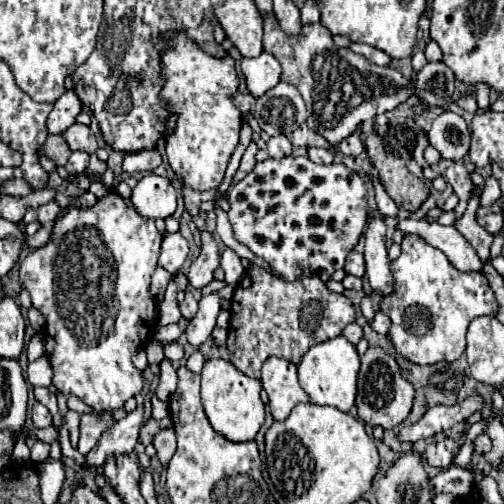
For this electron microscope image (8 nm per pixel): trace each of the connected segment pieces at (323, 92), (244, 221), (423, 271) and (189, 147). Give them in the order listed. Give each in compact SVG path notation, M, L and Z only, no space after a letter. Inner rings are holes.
M264 14L264 52L278 58L282 64L282 80L294 84L306 102L308 128L320 132L330 146L336 146L340 140L350 136L364 120L406 102L408 96L418 96L430 106L448 106L456 84L452 70L444 62L428 62L412 82L398 70L390 66L376 66L348 48L336 50L328 28L320 22L304 26L298 36L288 36L282 32L274 16Z
M286 156L280 160L268 158L264 162L256 162L252 172L230 188L226 200L230 204L226 214L236 240L268 262L284 282L320 272L332 274L334 270L344 268L344 258L356 246L368 220L368 190L358 172L344 164L314 164L306 156Z
M406 234L402 254L390 262L394 292L382 298L380 310L392 320L388 340L414 364L454 362L466 350L466 330L476 316L496 316L498 302L482 272L456 270L442 250L416 234Z
M172 30L164 34L164 50L160 54L164 86L160 90L160 98L166 102L170 114L176 114L176 126L172 134L166 138L166 156L174 174L178 174L186 186L192 190L214 190L224 180L224 172L228 160L238 146L240 138L240 112L232 102L232 96L238 92L238 74L234 68L234 60L226 54L224 58L214 58L206 54L194 40L186 36L184 30Z

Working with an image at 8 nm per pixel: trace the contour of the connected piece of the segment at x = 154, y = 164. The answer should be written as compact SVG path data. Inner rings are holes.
M148 148L148 150L138 150L130 152L124 156L124 172L136 174L136 172L152 172L162 164L162 154L158 148Z

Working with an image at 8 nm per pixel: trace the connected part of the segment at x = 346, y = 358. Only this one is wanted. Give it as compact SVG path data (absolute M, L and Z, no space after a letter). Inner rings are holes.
M336 336L328 342L314 344L302 356L298 364L298 382L304 388L304 392L310 396L312 404L334 406L342 412L348 412L354 406L354 398L356 398L358 368L360 368L360 356L356 348L344 336Z

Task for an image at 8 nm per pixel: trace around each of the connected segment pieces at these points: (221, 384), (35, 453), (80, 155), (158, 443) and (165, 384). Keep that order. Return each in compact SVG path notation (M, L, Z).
M210 358L202 368L202 404L206 416L216 432L228 436L228 440L254 440L264 424L264 404L260 400L262 382L242 374L232 362L222 358Z
M37 440L35 444L30 449L31 460L34 463L42 462L42 460L46 460L48 458L50 452L50 445Z
M72 152L72 156L68 158L66 168L70 172L84 172L84 170L88 170L88 160L90 160L88 152Z
M160 430L156 436L154 436L154 448L158 452L158 460L162 462L162 466L166 468L174 450L176 450L176 434L174 430Z
M164 360L160 364L160 382L158 382L158 388L156 388L156 396L162 402L166 402L174 390L176 390L176 368L172 368L170 362Z

